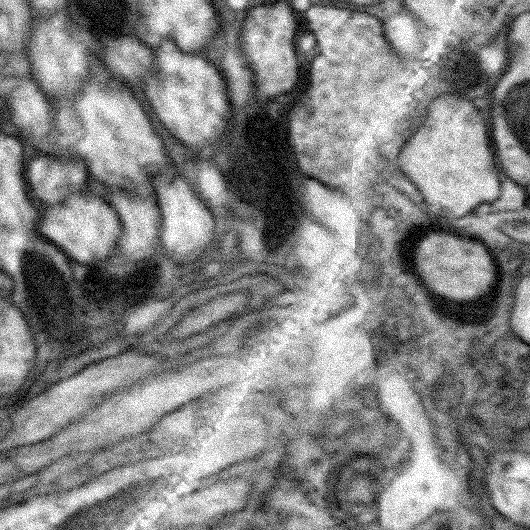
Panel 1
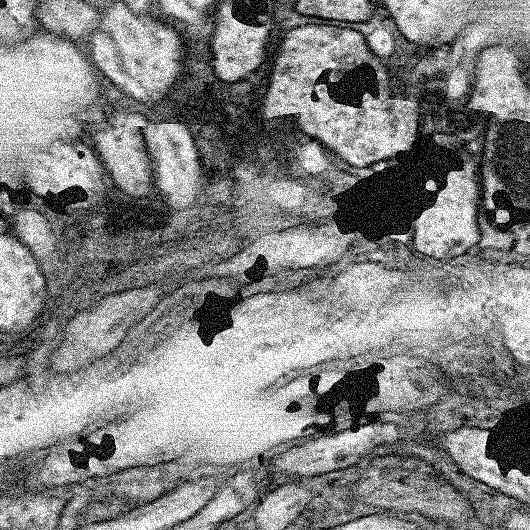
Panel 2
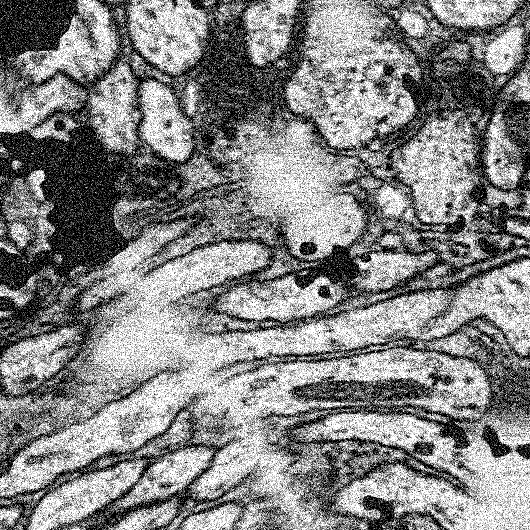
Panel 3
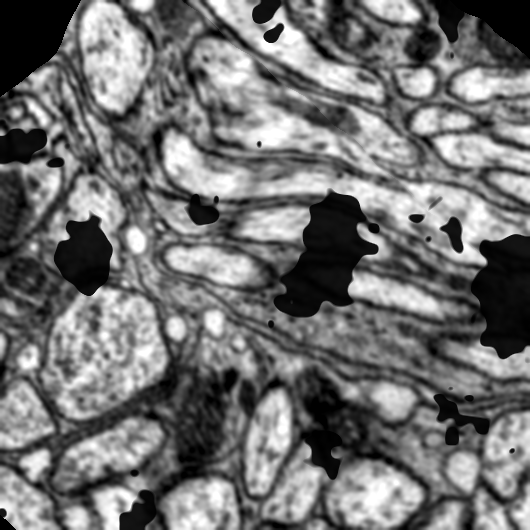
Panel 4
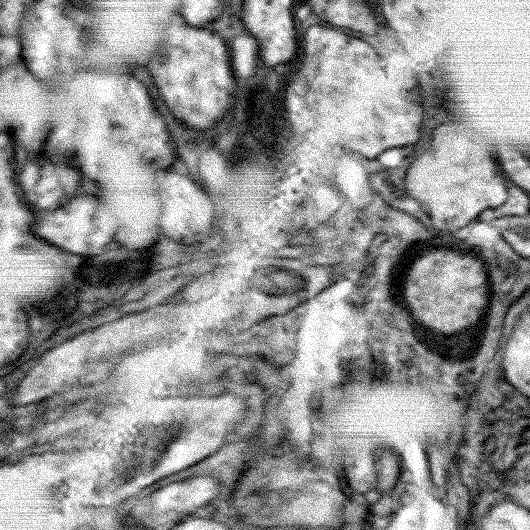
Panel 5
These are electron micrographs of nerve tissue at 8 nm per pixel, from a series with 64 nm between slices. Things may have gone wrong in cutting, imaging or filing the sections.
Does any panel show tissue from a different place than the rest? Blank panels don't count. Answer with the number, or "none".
none

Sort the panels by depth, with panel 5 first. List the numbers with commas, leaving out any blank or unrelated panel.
5, 1, 2, 4, 3

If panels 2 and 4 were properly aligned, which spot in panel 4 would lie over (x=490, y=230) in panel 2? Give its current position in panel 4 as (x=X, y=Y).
(x=67, y=170)

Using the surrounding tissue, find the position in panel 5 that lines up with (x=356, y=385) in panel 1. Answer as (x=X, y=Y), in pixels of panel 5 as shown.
(x=341, y=357)

